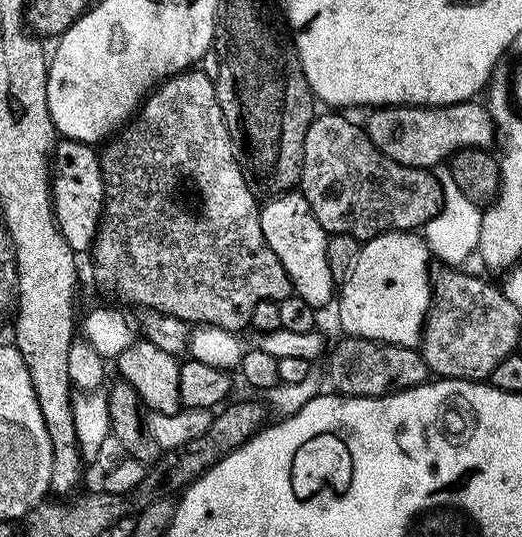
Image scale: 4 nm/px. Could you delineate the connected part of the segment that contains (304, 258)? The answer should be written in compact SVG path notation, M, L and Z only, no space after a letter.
M299 192L278 194L267 199L268 202L259 207L260 227L264 233L266 244L278 256L282 268L292 281L295 297L306 300L313 308L321 308L333 297L332 266L328 263L328 241L330 235L318 224L312 215L306 196Z

